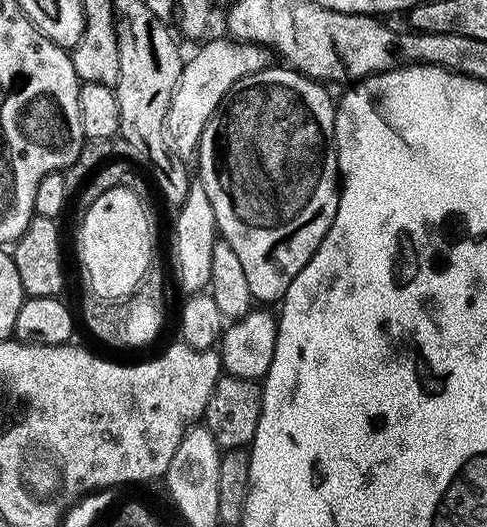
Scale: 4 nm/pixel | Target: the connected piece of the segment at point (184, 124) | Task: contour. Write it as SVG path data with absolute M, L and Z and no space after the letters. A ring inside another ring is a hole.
M232 38L213 39L210 43L202 42L197 52L193 56L184 60L181 68L181 76L175 85L175 93L171 97L171 105L167 109L165 118L165 136L169 138L174 153L182 161L189 161L194 158L195 152L200 144L201 135L205 132L205 126L213 118L221 100L225 98L231 88L237 84L243 77L253 75L257 71L263 71L270 66L270 52L257 43L242 43L234 41Z

